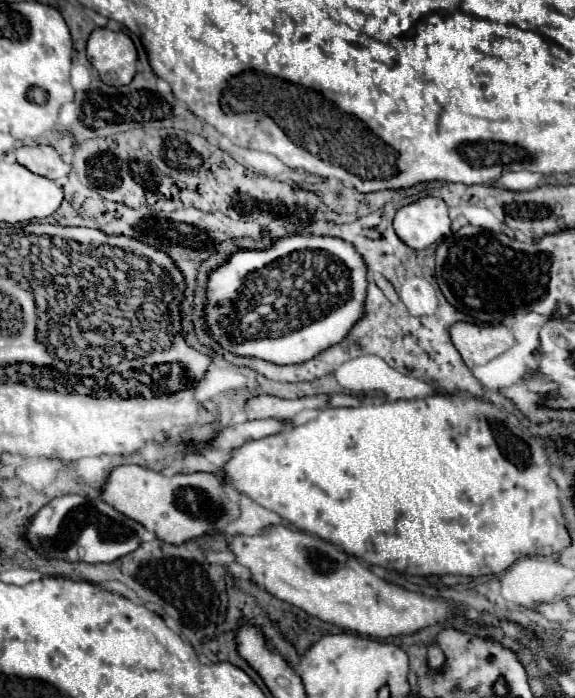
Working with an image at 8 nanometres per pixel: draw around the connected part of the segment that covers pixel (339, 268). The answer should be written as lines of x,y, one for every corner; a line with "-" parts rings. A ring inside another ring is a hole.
292,234
292,236
282,236
276,238
272,242
270,248
262,248
262,250
236,250
232,252
226,262
212,270
208,274
206,280
206,308
204,308
204,322
206,322
206,332
208,336
222,346
222,350
232,352
236,356
250,356
250,358
260,358
272,364
304,364
312,358
316,358
320,352
340,344
340,340
344,340
344,336
348,336
348,332
356,326
356,320
360,320
360,316
364,316
364,300
366,300
366,288
368,288
368,278
366,278
366,262
362,258
362,254
354,248
354,244
342,240
342,238
334,238
334,236
302,236
302,234

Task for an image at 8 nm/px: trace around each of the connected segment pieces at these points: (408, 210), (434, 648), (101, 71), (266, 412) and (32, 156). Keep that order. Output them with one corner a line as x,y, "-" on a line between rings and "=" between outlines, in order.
436,196
410,202
396,212
394,230
404,244
414,250
424,250
450,234
448,206
=
436,642
428,644
428,666
434,670
440,670
444,664
444,652
440,652
=
96,28
88,38
88,60
104,84
124,86
136,74
136,48
128,34
=
254,396
246,400
244,412
248,420
266,420
266,418
286,420
286,418
294,418
298,412
306,408
320,410
326,406
328,406
328,396
312,396
298,400
282,400
276,396
=
22,146
16,150
16,162
50,180
58,180
72,172
70,164
66,164
52,146

